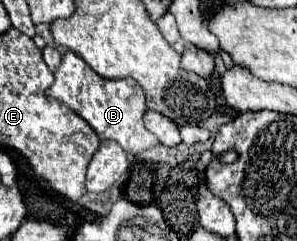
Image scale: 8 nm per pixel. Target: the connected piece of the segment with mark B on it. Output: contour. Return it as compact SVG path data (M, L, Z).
M70 50L62 56L62 62L54 72L54 82L48 88L48 96L64 102L70 110L82 116L94 128L100 140L116 140L130 156L136 156L158 144L158 138L154 138L154 134L150 134L142 122L142 116L146 112L142 86L138 86L138 82L134 82L132 78L106 80Z

